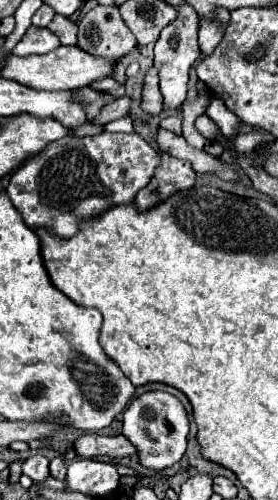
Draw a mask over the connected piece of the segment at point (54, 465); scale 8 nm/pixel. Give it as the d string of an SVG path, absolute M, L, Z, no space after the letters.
M55 457L49 465L51 469L51 475L55 479L65 479L65 473L67 473L67 463L65 463L65 457Z

